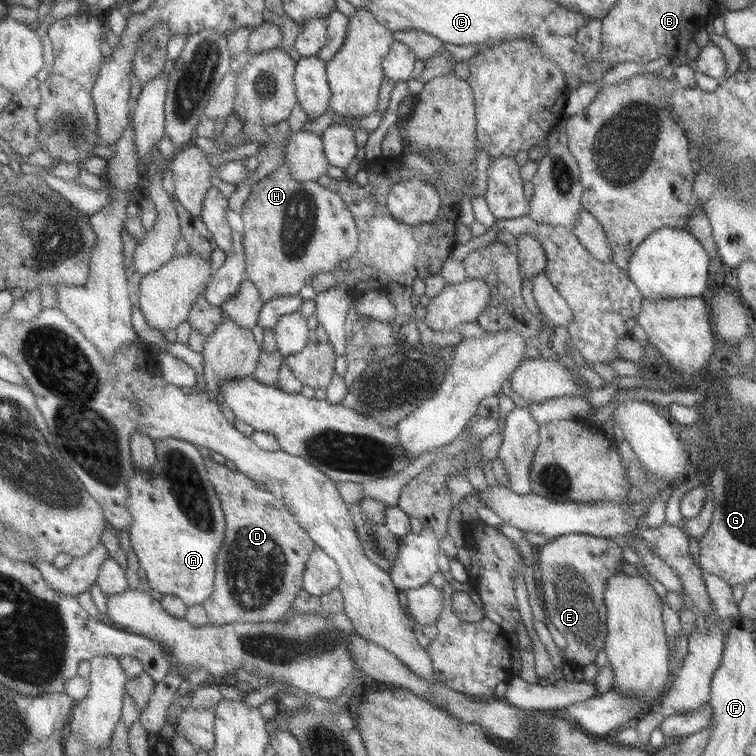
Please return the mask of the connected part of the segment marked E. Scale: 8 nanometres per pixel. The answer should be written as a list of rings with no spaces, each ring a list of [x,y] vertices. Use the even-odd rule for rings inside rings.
[[[567,534],[555,539],[547,540],[546,544],[539,546],[539,586],[542,586],[541,591],[541,600],[543,604],[543,610],[546,612],[546,619],[548,622],[549,632],[553,637],[553,641],[557,644],[559,650],[561,650],[561,656],[565,658],[565,663],[572,665],[573,668],[581,670],[587,664],[592,664],[595,660],[597,652],[602,650],[603,643],[606,635],[606,612],[605,607],[603,606],[602,594],[605,588],[606,580],[615,576],[615,574],[621,574],[621,562],[623,562],[623,557],[621,556],[621,549],[619,548],[618,541],[605,539],[605,538],[596,538],[594,535],[585,535],[585,534]]]

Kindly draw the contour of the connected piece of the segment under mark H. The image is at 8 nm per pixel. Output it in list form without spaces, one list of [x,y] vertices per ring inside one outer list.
[[[285,161],[266,177],[251,185],[251,193],[245,200],[242,218],[245,224],[243,247],[246,255],[248,280],[259,290],[263,303],[281,296],[299,296],[317,274],[337,270],[358,252],[359,232],[348,203],[335,191],[321,186],[318,181],[299,182],[291,174]]]

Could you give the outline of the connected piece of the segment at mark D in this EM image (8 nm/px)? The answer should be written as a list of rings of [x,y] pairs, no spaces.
[[[207,458],[205,462],[226,514],[227,534],[227,542],[218,554],[214,593],[203,604],[209,615],[210,624],[223,626],[236,622],[277,622],[291,609],[298,594],[303,592],[307,561],[317,546],[294,514],[291,514],[286,503],[261,483],[255,482],[250,475],[243,474],[238,469],[233,471],[220,467],[211,458]]]

